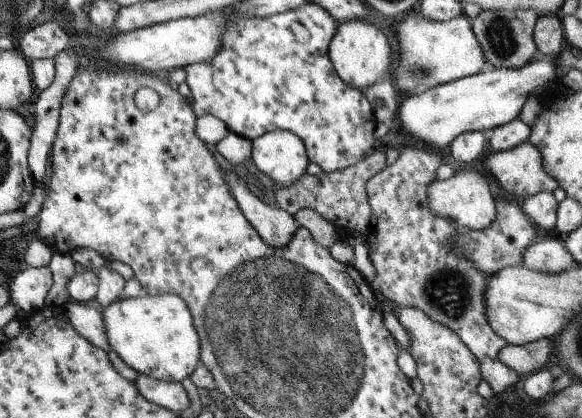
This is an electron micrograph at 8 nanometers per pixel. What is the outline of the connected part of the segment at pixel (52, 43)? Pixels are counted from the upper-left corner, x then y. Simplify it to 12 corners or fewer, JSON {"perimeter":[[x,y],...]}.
{"perimeter":[[54,22],[19,36],[26,60],[52,58],[72,43]]}

